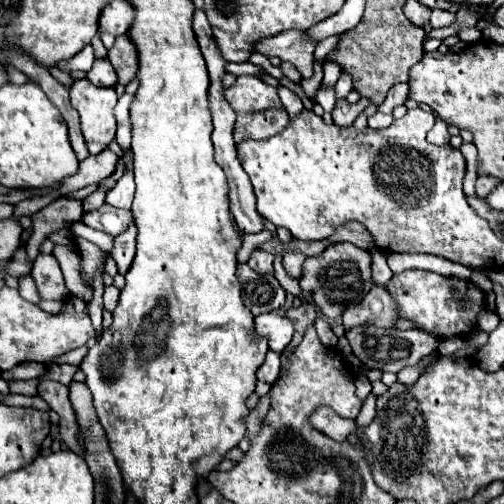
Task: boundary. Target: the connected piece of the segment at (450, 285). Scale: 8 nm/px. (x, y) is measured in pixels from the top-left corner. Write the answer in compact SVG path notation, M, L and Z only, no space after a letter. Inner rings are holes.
M404 270L392 278L386 290L394 296L400 310L398 314L418 324L418 328L434 332L438 338L468 336L476 328L476 314L484 308L484 292L472 282L446 278L428 270Z

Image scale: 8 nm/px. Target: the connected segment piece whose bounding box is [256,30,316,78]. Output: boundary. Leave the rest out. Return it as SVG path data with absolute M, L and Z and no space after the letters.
M290 30L260 40L256 52L262 52L264 56L278 56L284 62L294 64L302 78L310 78L313 75L314 48L316 42L308 38L306 30Z

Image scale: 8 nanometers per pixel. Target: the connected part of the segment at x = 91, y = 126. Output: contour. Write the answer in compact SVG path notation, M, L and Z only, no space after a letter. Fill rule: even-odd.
M82 78L72 84L70 100L80 112L82 134L90 154L102 152L116 136L116 120L112 110L118 102L118 96L114 88L100 88L88 78Z

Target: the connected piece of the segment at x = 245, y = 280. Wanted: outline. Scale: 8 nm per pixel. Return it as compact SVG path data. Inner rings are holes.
M240 264L236 276L242 286L242 300L254 316L284 306L286 292L272 274L258 274L248 264Z

